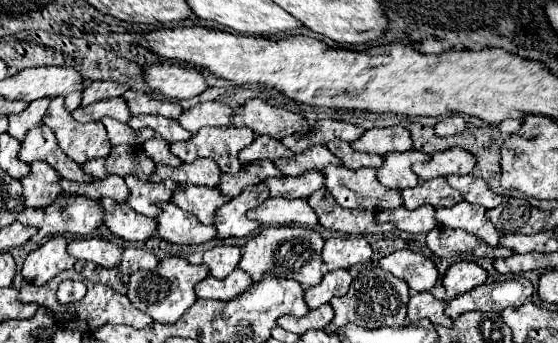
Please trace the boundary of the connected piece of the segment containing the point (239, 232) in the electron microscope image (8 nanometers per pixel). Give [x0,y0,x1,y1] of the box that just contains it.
[213,185,269,239]

